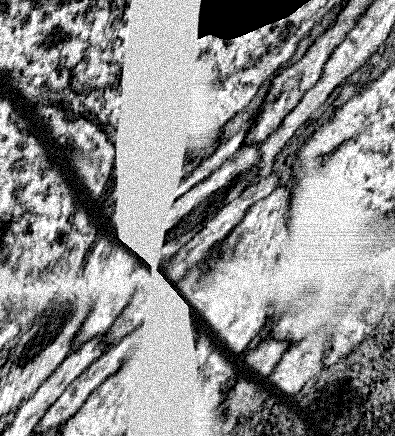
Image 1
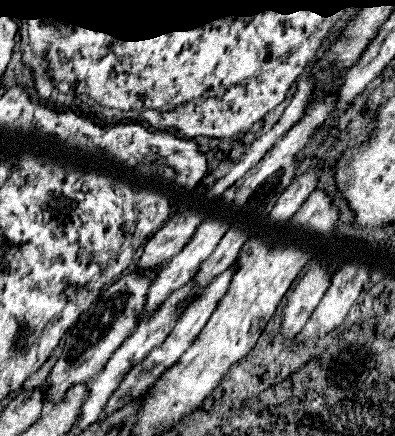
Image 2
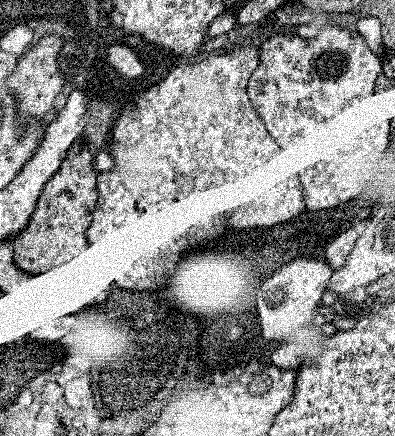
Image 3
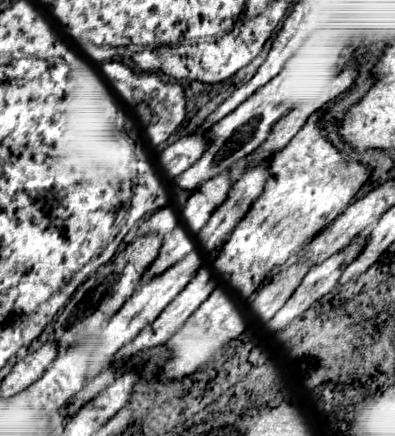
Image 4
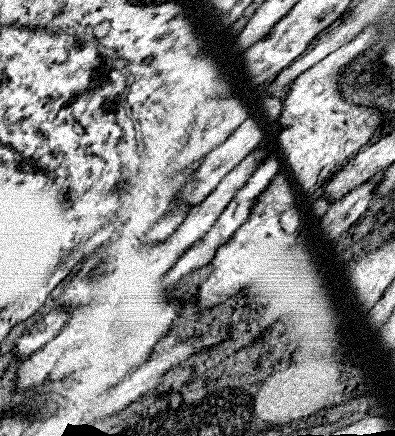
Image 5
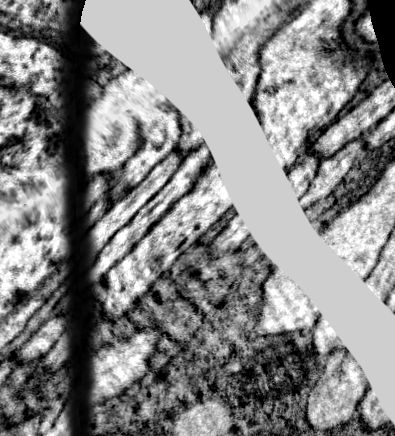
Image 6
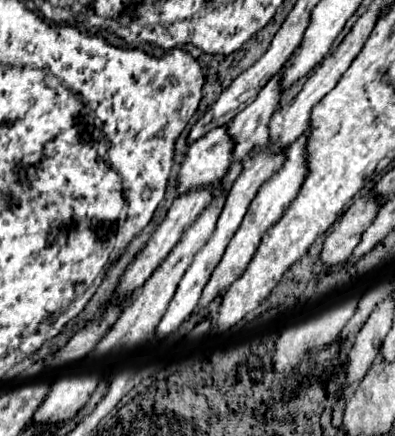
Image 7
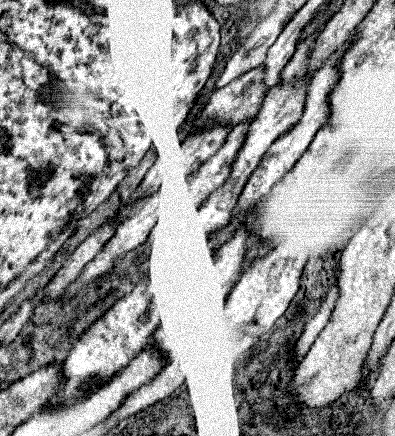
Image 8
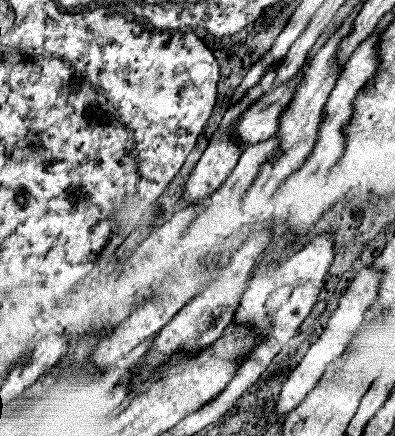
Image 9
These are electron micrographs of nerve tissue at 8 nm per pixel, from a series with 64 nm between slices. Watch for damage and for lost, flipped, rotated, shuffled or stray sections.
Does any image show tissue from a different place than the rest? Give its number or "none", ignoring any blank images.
3

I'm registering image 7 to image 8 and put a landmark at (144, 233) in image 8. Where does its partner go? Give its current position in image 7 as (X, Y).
(171, 288)

